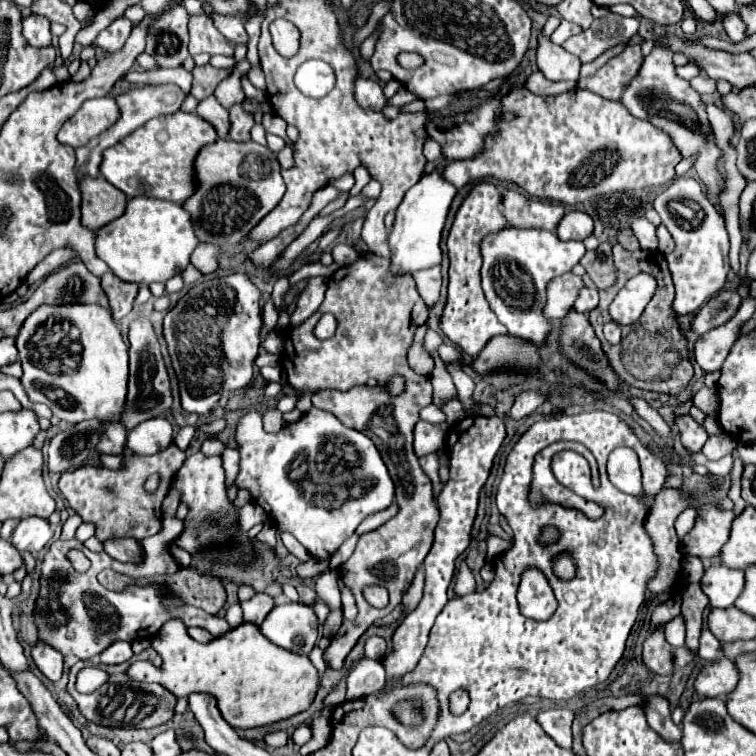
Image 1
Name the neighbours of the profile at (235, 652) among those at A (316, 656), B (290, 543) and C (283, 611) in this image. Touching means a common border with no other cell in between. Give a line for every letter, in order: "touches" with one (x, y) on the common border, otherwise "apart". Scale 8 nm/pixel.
A: touches (315, 667)
B: apart
C: touches (279, 645)

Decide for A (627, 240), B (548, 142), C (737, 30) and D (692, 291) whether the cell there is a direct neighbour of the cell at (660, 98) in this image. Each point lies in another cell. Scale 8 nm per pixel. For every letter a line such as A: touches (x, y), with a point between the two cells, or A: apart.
A: apart
B: touches (654, 125)
C: apart
D: touches (712, 204)

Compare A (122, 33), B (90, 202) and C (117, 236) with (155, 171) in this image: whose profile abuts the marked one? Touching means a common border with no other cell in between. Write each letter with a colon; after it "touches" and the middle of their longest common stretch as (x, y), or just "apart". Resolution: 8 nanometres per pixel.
A: apart
B: touches (114, 186)
C: touches (157, 197)

